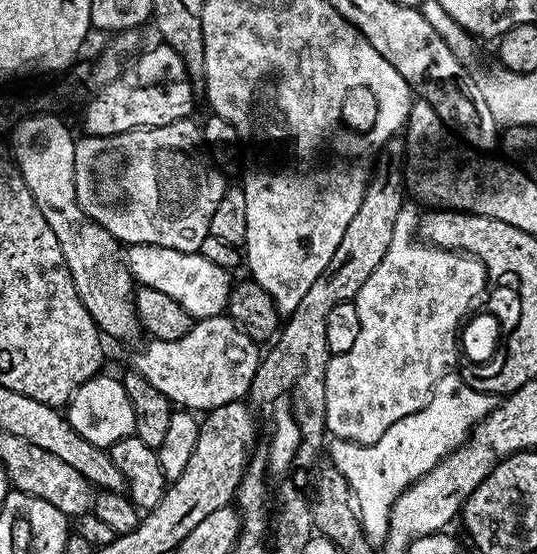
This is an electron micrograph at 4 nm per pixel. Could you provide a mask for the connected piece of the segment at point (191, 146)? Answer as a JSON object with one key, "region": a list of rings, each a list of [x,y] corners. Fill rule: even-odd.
{"region":[[[186,118],[158,128],[77,140],[75,194],[79,206],[122,245],[158,244],[199,253],[200,243],[210,235],[211,214],[223,198],[227,181],[203,147],[202,129],[191,121]]]}

